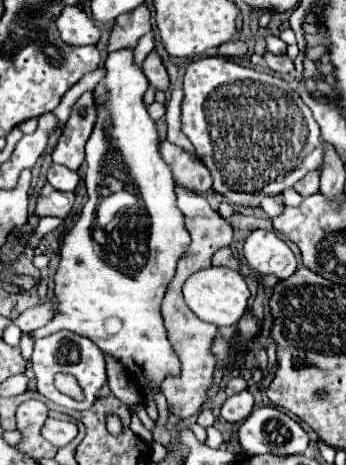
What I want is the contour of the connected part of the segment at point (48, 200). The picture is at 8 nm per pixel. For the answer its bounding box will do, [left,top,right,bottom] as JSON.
[36,185,74,217]

